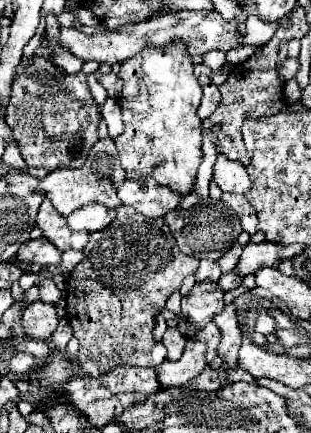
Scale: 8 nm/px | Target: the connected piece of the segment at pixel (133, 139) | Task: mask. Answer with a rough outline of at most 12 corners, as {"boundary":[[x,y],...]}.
{"boundary":[[182,43],[122,61],[126,179],[188,195],[202,161]]}

